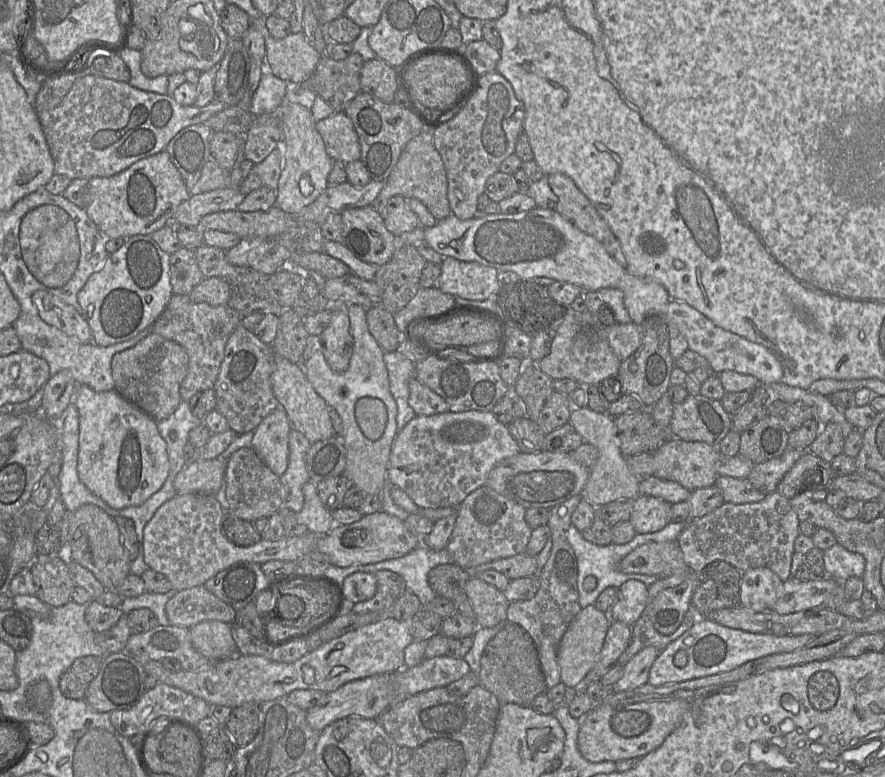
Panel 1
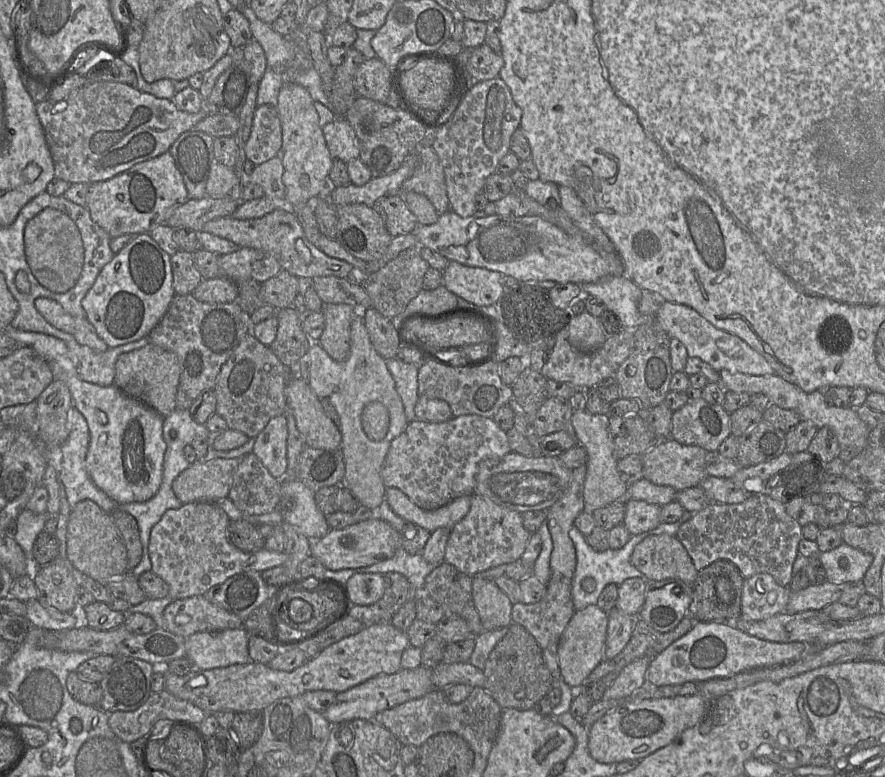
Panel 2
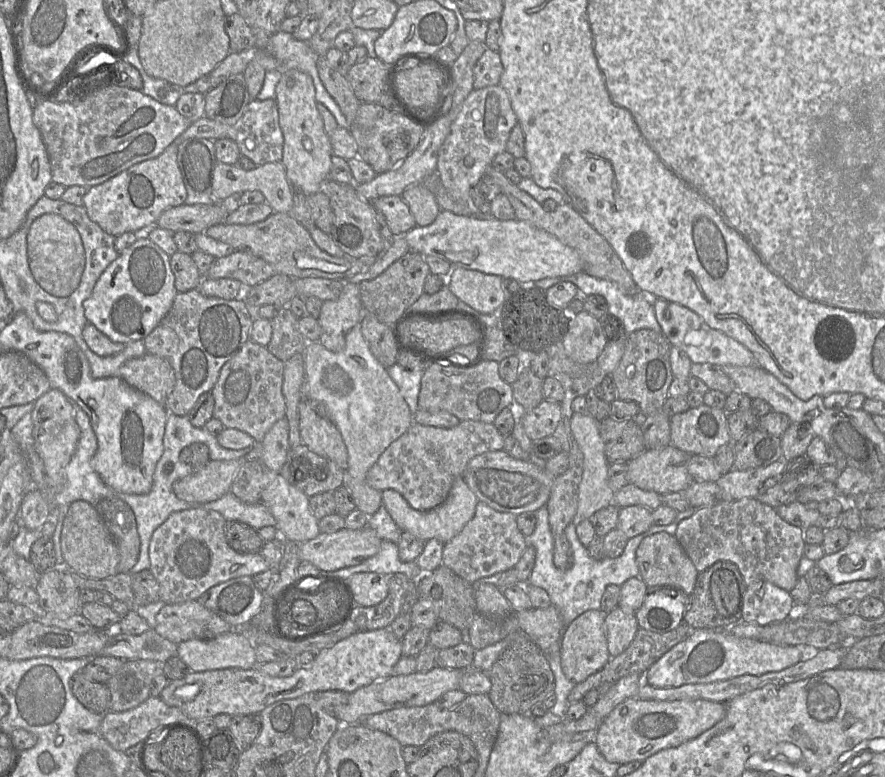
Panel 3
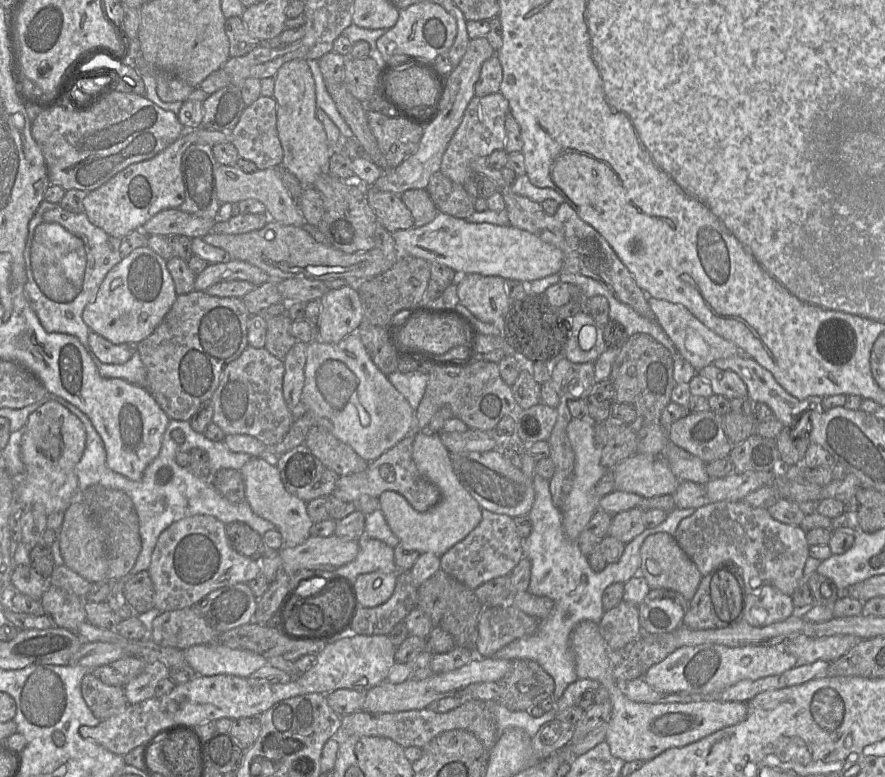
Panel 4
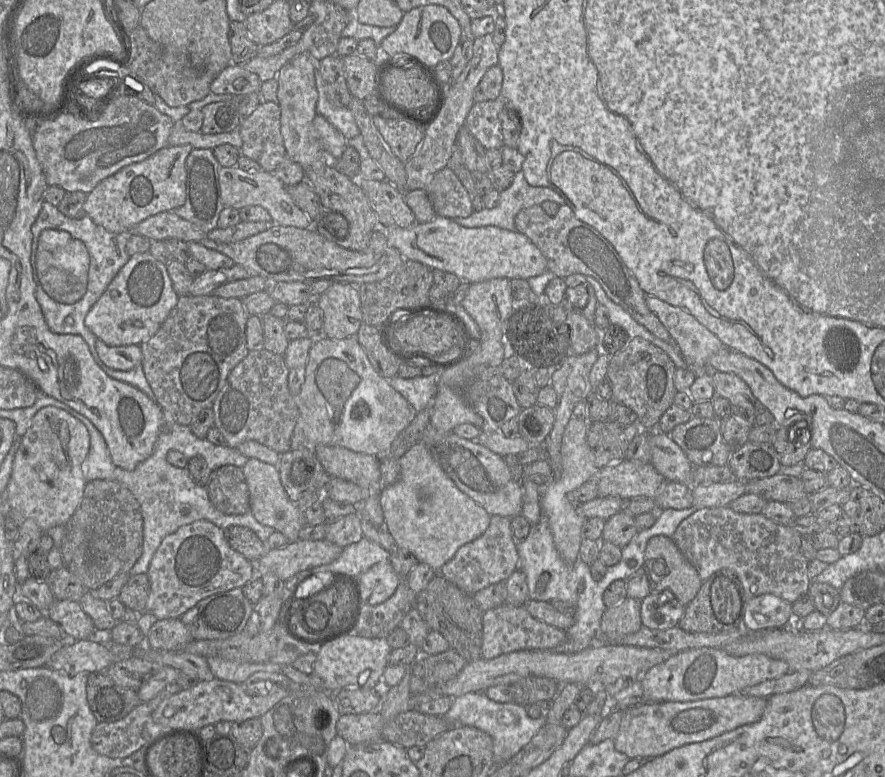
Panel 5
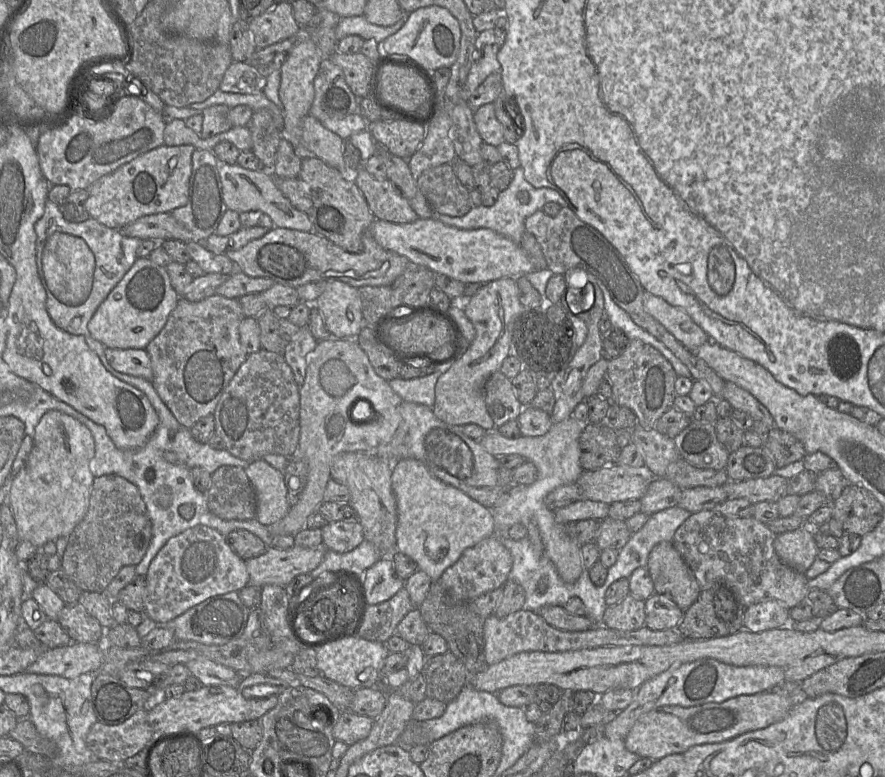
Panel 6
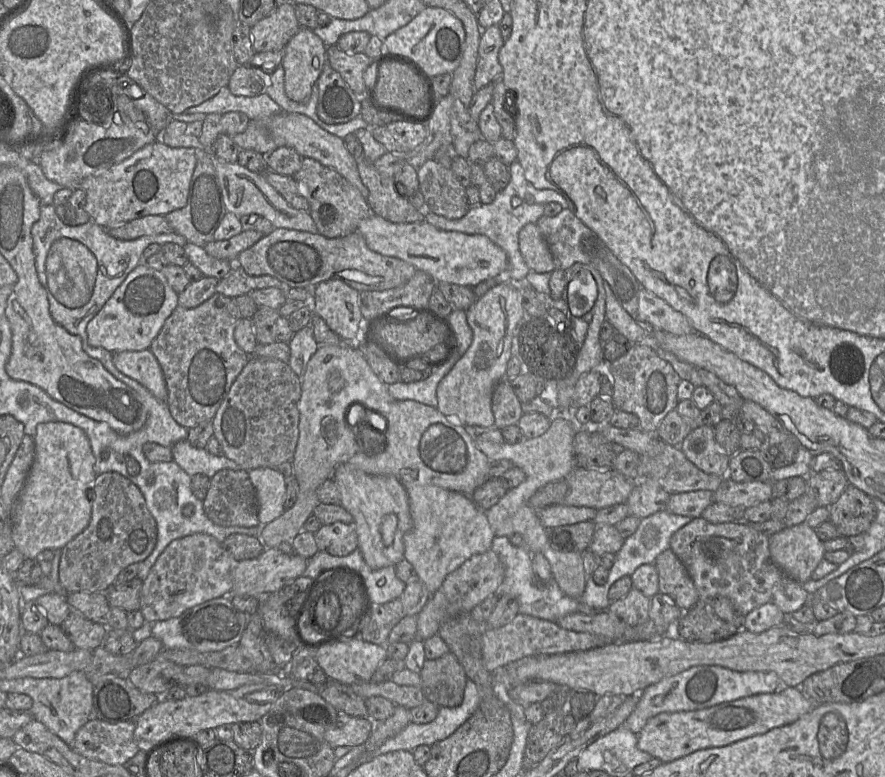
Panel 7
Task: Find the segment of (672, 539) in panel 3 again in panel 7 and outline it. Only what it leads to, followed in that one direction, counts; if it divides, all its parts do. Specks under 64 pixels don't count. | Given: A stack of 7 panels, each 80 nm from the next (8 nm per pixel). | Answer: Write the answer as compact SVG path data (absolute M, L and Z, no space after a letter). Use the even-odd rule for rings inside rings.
M669 548L660 553L654 565L658 572L659 593L667 596L681 611L691 609L698 601L694 583L680 559Z

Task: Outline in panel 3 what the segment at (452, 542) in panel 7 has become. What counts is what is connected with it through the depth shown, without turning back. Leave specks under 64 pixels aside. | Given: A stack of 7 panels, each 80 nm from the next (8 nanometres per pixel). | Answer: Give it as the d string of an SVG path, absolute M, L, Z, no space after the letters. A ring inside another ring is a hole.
M457 477L452 484L447 499L436 509L431 511L417 511L413 509L405 498L395 490L382 492L382 504L386 507L389 515L402 532L408 532L427 542L431 539L438 539L447 543L461 532L464 526L473 518L478 499L470 490L462 477Z

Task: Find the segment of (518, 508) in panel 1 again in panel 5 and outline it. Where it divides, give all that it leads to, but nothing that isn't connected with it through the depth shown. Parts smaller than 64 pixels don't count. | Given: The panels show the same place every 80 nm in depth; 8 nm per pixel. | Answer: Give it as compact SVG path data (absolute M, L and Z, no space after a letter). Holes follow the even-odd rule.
M493 515L487 530L479 538L461 546L439 573L463 592L473 596L492 584L506 581L518 569L518 565L519 553L512 534L511 518Z

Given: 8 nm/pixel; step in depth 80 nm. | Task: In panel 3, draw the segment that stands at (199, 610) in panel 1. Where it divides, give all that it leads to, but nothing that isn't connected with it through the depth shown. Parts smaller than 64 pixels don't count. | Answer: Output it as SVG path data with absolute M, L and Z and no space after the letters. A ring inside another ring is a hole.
M190 600L164 605L156 615L154 630L178 645L187 640L212 639L234 629L197 600Z

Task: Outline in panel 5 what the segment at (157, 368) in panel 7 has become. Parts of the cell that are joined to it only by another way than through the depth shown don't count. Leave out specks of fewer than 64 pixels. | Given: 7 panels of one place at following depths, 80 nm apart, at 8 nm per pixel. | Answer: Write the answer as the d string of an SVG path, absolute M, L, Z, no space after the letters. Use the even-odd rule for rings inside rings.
M97 339L96 352L101 361L114 370L128 371L142 365L142 352L139 345L108 346Z

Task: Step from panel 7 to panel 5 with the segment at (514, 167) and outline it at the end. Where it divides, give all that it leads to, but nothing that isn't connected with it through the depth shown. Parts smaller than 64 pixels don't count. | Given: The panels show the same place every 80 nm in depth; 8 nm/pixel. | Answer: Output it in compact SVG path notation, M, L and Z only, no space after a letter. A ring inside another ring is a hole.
M521 170L514 175L512 184L501 191L494 208L473 211L466 218L453 218L461 226L475 228L481 226L497 226L516 231L515 217L519 211L545 201L553 201L558 205L565 204L564 199L549 187L531 186Z

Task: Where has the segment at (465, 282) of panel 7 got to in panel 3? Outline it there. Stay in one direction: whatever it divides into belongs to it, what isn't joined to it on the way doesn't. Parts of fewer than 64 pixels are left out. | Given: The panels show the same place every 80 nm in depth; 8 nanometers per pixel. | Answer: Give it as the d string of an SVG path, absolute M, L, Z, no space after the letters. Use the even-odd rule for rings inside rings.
M440 210L428 226L415 226L404 235L411 251L444 258L453 267L512 278L519 283L564 278L583 271L579 254L557 237L523 220L478 219Z

